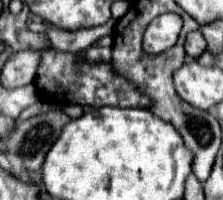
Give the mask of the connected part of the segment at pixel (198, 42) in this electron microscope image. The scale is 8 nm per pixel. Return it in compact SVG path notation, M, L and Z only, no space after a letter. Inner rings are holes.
M189 32L187 34L187 40L185 40L185 52L193 58L199 58L207 48L207 42L203 38L201 32Z

